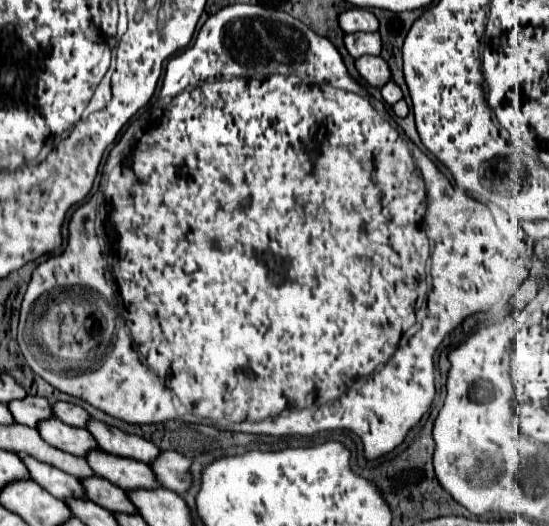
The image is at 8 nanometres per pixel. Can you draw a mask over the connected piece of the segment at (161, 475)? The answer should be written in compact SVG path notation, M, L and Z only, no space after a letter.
M164 451L158 461L150 465L160 481L162 487L172 489L174 493L186 493L192 487L192 459L176 453L176 451Z

